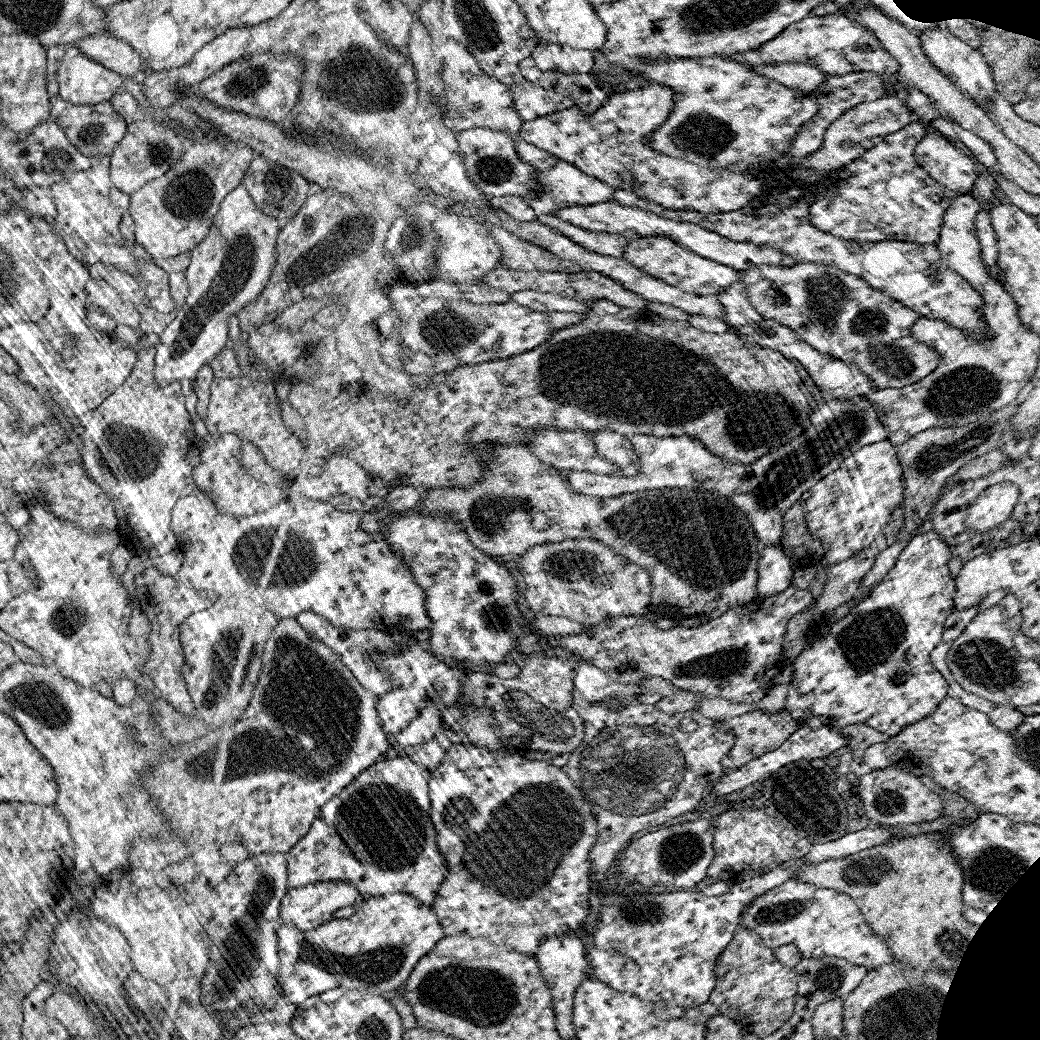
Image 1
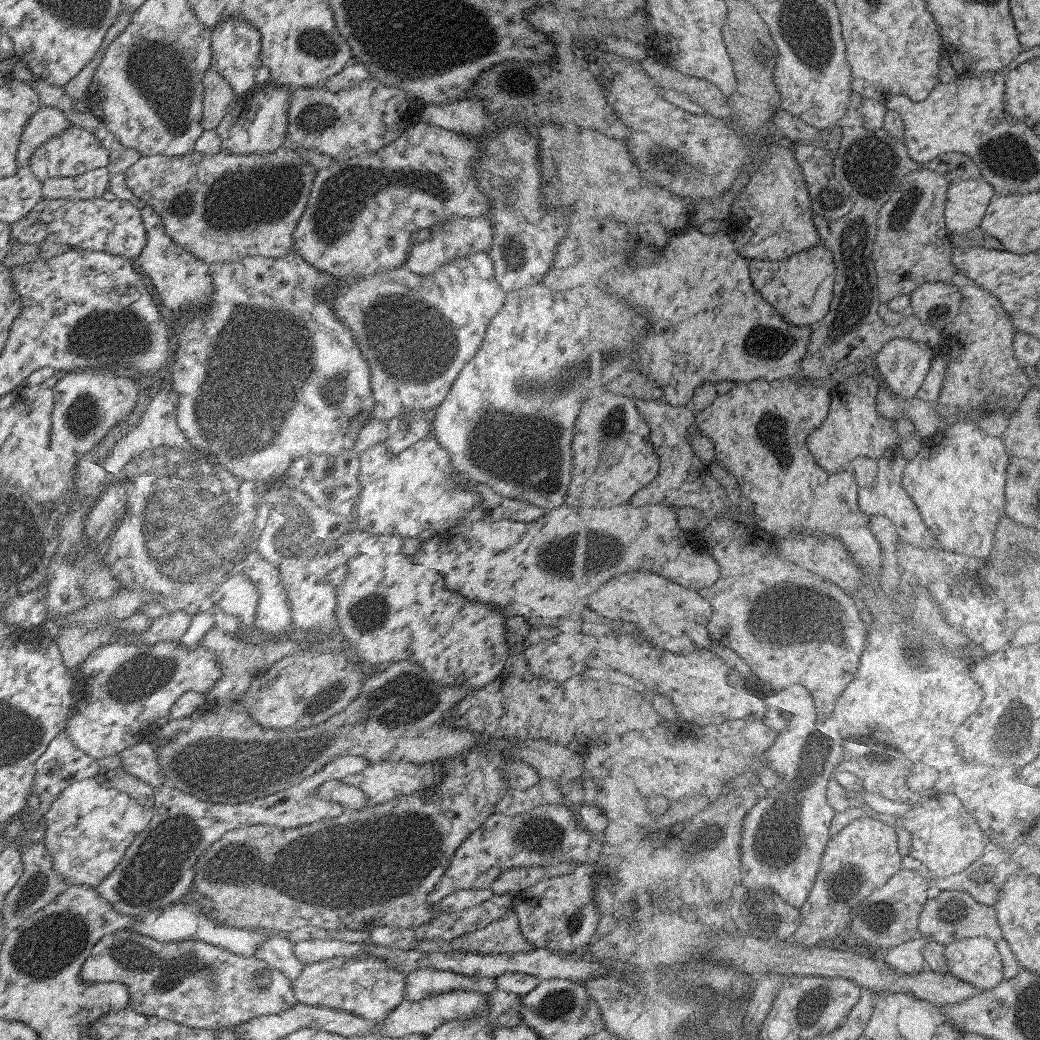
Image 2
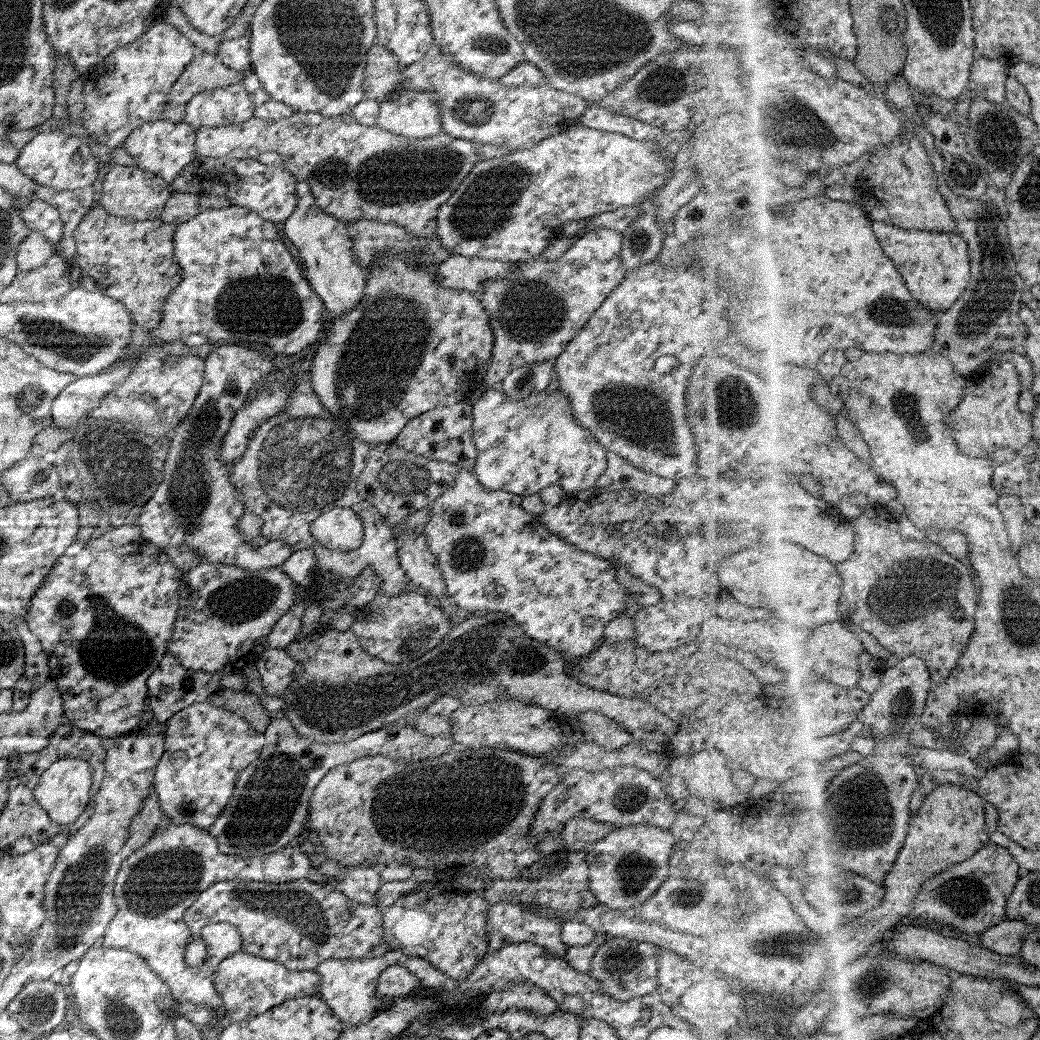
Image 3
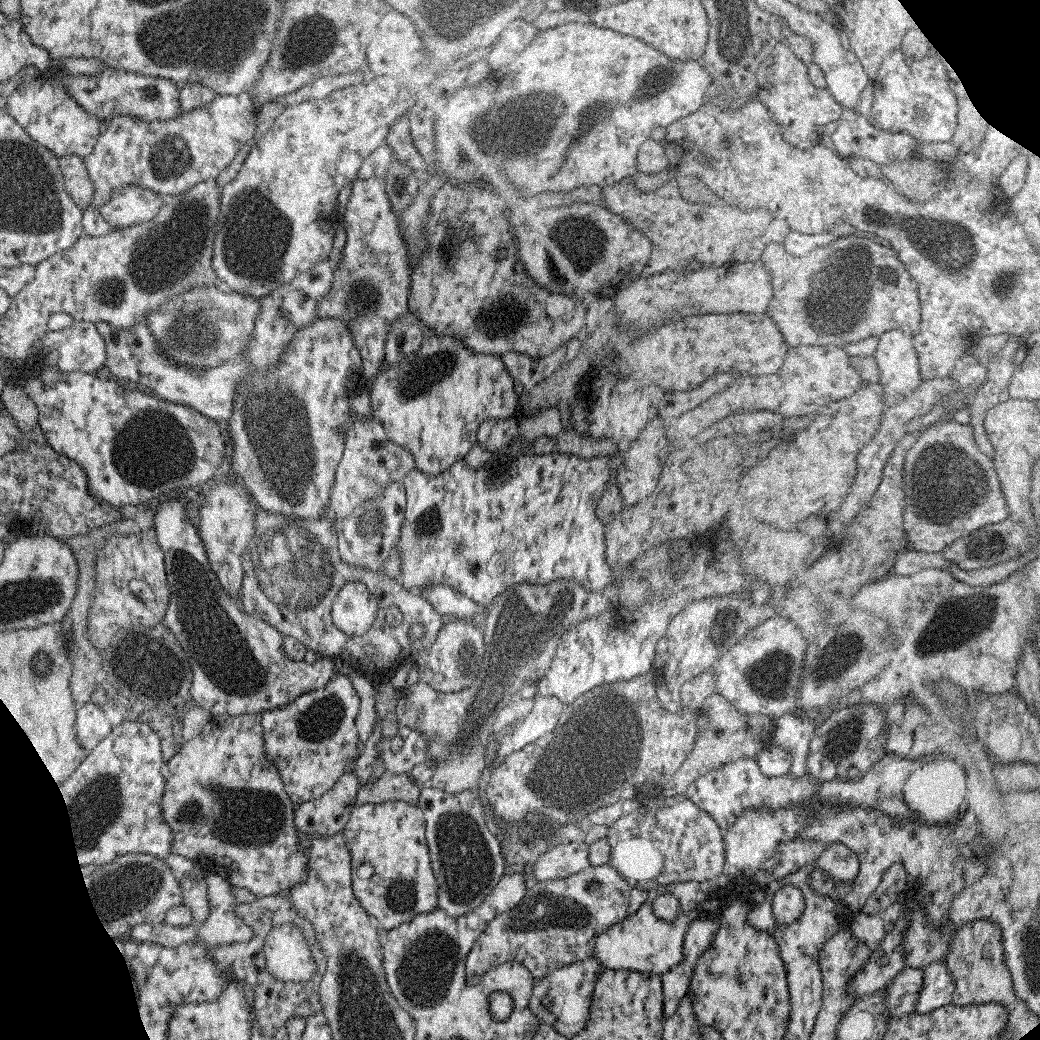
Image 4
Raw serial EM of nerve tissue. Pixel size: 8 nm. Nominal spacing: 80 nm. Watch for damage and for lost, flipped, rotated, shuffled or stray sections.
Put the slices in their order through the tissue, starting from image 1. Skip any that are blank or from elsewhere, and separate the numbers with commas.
1, 2, 3, 4

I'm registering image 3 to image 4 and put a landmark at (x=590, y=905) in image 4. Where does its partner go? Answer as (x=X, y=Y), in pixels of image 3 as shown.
(x=335, y=930)

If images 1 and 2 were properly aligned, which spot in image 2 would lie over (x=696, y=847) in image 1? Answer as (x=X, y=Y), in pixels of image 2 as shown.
(x=69, y=423)

